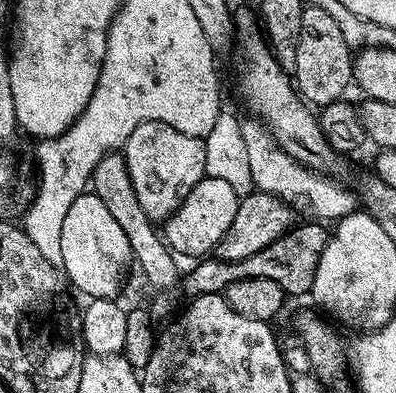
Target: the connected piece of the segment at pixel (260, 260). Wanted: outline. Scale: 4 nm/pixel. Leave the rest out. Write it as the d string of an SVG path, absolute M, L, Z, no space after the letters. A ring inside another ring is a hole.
M297 222L286 233L282 233L278 241L273 241L272 244L266 245L266 249L261 249L260 252L240 261L226 261L215 257L201 258L199 294L218 295L239 279L266 277L266 281L274 281L282 285L285 296L307 296L314 285L314 273L320 271L320 262L327 252L330 234L329 228L323 222L308 222L312 223Z

